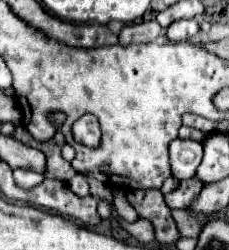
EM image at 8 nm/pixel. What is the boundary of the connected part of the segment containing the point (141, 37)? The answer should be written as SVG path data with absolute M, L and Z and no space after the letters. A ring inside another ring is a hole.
M146 21L138 25L124 25L120 31L120 43L130 45L130 43L150 43L160 37L162 27L158 21Z

